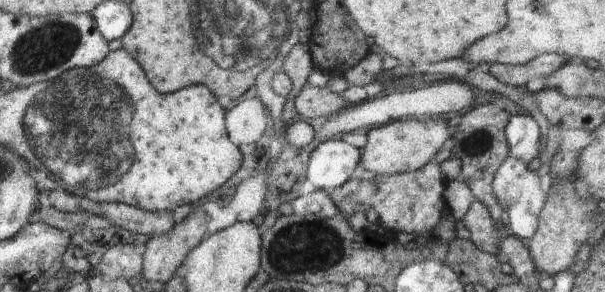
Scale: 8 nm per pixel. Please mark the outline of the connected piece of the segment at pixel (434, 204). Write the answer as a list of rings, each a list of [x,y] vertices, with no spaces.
[[[435,160],[429,161],[416,171],[399,174],[369,173],[359,166],[349,181],[328,193],[339,212],[345,215],[366,214],[371,208],[378,214],[378,221],[395,234],[405,231],[435,238],[440,216],[448,212],[443,196],[447,182]]]

